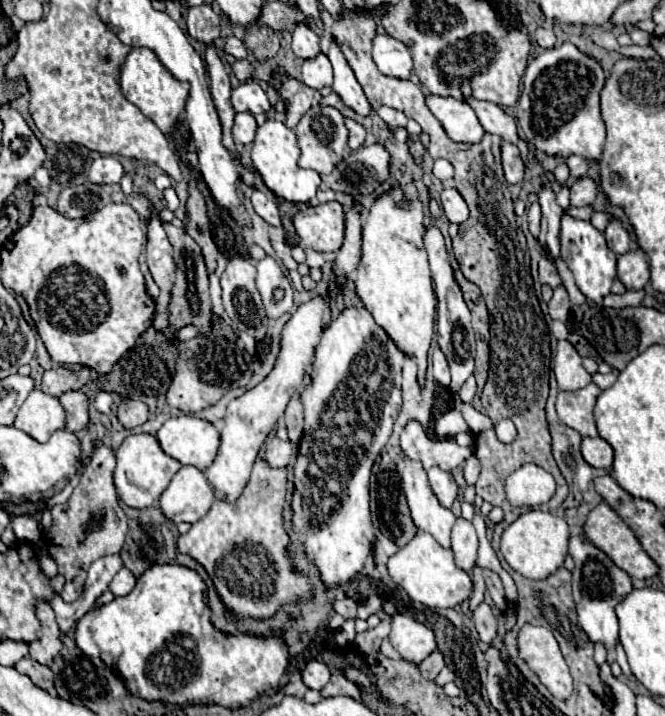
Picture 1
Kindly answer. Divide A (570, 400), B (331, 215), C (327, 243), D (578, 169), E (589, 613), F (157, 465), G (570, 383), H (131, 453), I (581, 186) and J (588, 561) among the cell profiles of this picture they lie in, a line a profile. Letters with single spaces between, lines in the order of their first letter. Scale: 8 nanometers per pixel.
A
B C
D
E J
F H
G
I

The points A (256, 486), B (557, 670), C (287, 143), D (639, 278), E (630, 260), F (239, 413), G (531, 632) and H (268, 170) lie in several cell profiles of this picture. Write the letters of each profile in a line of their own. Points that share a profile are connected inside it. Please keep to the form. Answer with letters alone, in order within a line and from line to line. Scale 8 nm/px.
A
B G
C H
D E
F

